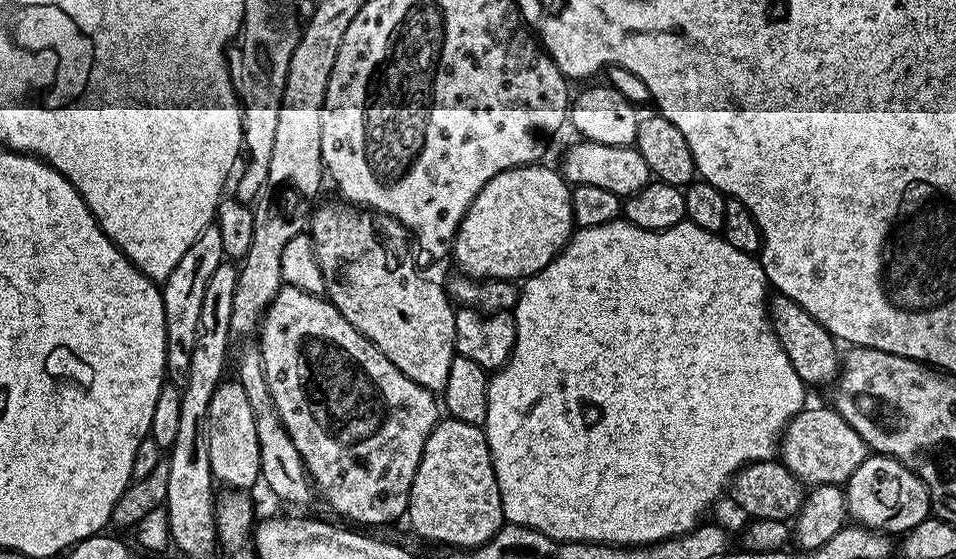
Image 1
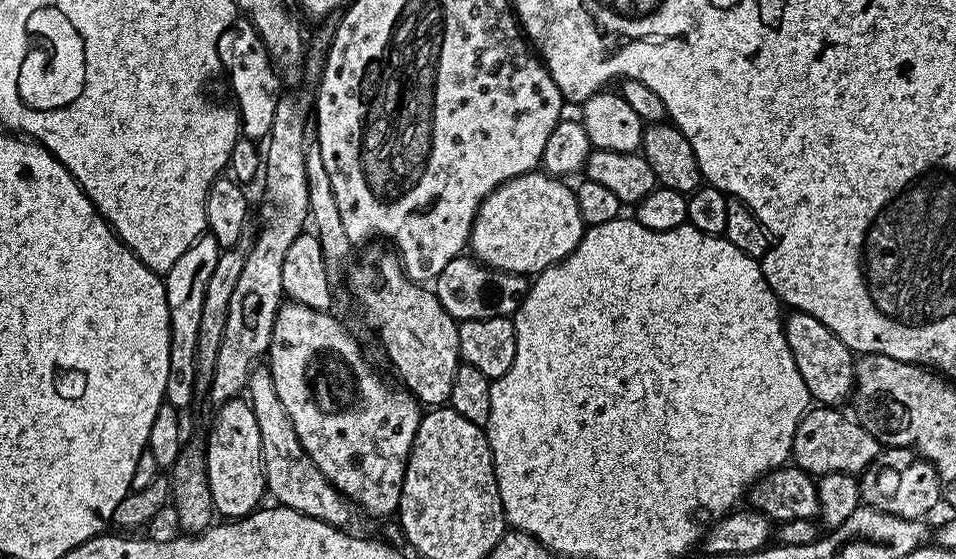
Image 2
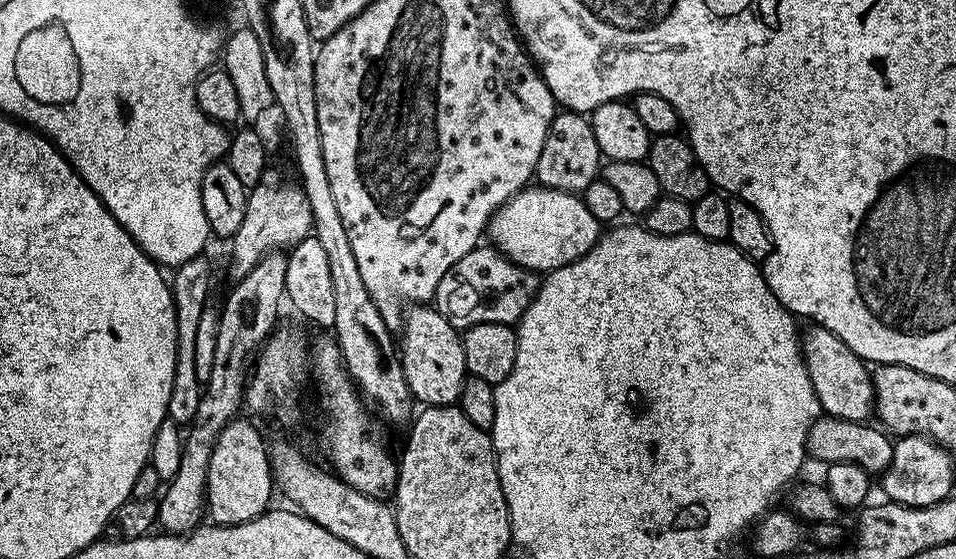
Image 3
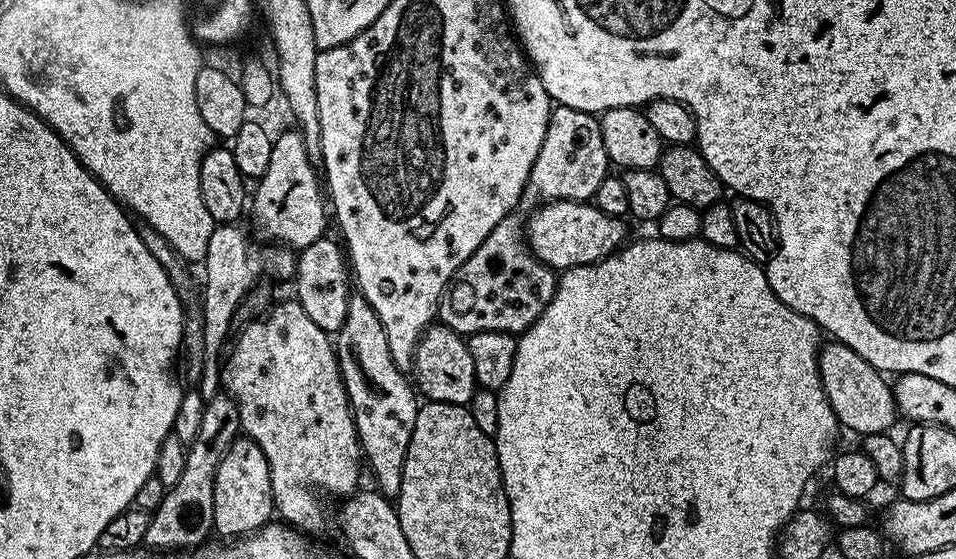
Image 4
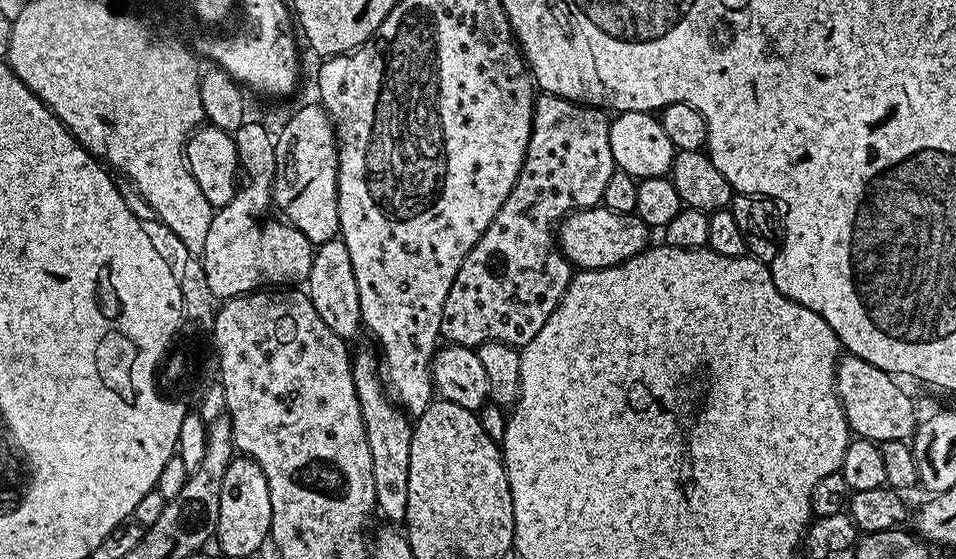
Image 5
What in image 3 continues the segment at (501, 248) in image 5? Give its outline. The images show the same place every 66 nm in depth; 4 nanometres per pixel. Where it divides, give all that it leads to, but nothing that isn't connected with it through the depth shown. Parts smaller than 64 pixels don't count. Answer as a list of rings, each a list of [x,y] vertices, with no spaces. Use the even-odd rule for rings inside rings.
[[[557,111],[550,122],[546,142],[542,142],[542,155],[538,157],[535,183],[541,188],[583,194],[586,186],[598,179],[601,172],[602,157],[598,150],[598,138],[594,138],[591,119],[579,112]],[[484,247],[472,248],[470,254],[463,256],[436,287],[435,311],[446,317],[448,323],[457,330],[482,322],[515,325],[538,291],[538,280],[535,275],[526,274],[525,269],[512,263],[499,248]]]

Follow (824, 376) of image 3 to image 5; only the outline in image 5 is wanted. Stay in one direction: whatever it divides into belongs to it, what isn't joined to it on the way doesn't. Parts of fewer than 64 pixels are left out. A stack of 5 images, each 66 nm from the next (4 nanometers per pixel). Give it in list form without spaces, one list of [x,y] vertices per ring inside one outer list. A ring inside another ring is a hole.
[[[851,354],[841,355],[836,365],[836,393],[848,419],[853,437],[875,440],[885,444],[891,440],[911,441],[916,430],[916,404],[904,393],[904,388],[893,373]]]

